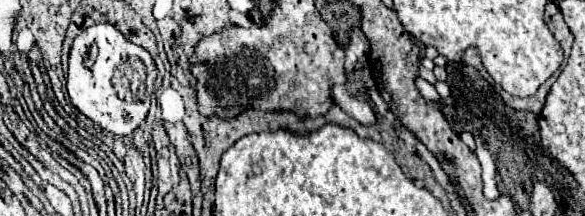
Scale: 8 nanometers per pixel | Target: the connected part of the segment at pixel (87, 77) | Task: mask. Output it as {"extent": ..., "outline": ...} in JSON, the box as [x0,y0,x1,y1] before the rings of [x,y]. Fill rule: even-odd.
{"extent":[67,24,157,136],"outline":[[[97,24],[85,28],[71,46],[67,74],[67,92],[71,96],[71,102],[81,114],[85,114],[111,134],[127,136],[145,122],[151,94],[155,92],[155,80],[157,66],[151,54],[143,46],[129,42],[111,24]]]}

